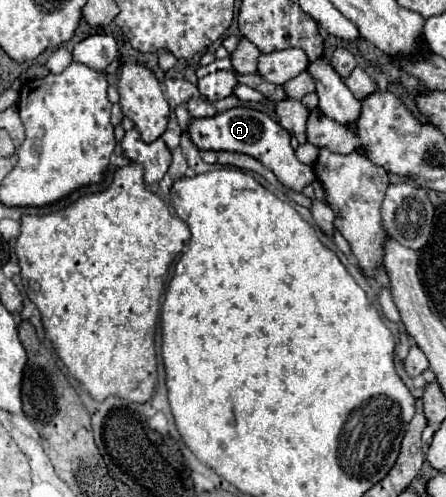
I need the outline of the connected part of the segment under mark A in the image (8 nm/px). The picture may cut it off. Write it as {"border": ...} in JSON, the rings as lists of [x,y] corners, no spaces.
{"border":[[[234,107],[228,111],[222,111],[214,117],[200,117],[200,119],[190,119],[188,123],[188,135],[190,141],[202,149],[202,151],[238,151],[244,155],[250,155],[258,159],[264,167],[268,167],[282,185],[302,191],[306,183],[314,181],[314,173],[310,165],[304,165],[296,159],[294,149],[290,147],[290,135],[284,127],[278,127],[274,119],[270,119],[266,113],[258,109],[248,109],[248,107]]]}

